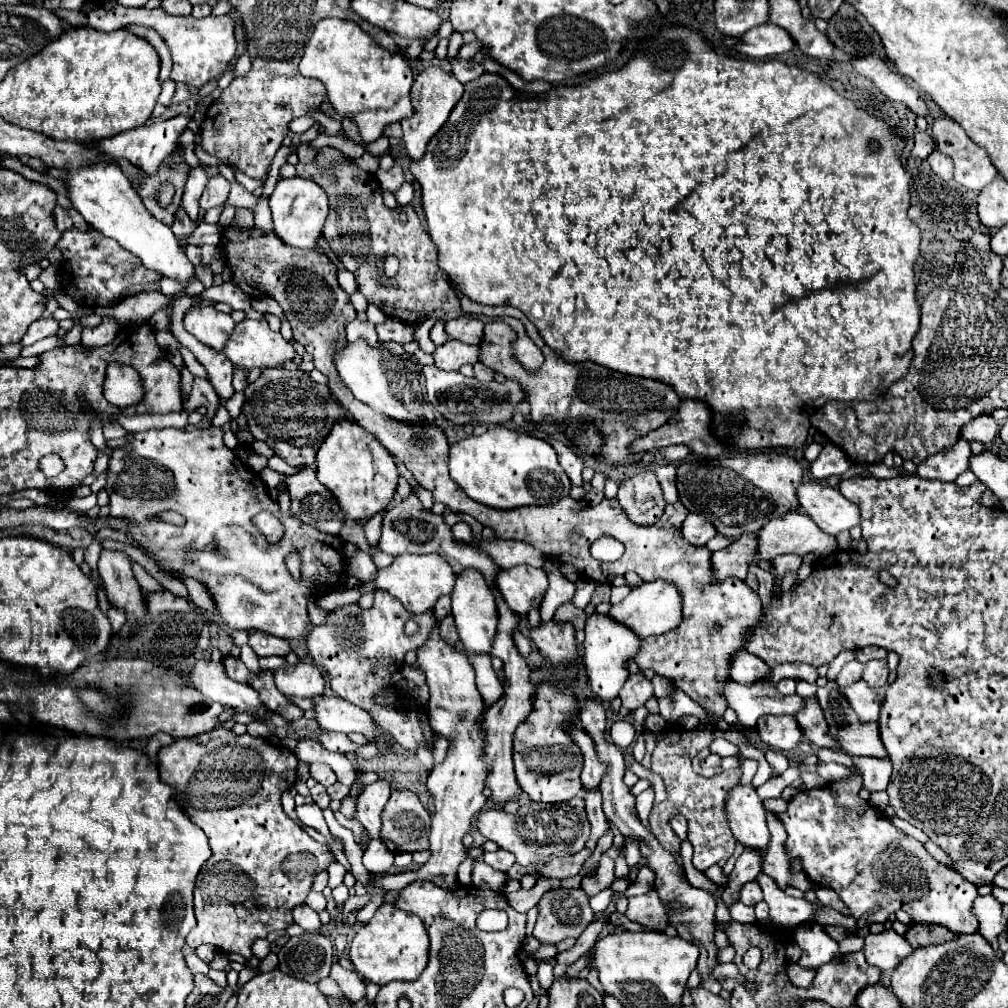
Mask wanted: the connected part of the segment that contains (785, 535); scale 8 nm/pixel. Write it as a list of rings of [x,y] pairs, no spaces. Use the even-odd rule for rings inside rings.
[[[797,510],[787,512],[777,520],[769,520],[759,532],[759,558],[773,560],[781,554],[815,554],[817,558],[829,556],[837,550],[835,536],[829,536]]]

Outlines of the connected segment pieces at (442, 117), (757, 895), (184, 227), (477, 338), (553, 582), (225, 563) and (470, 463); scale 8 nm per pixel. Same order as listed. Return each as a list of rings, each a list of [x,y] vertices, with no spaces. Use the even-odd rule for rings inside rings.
[[[427,66],[423,72],[417,74],[415,84],[411,88],[413,114],[409,118],[403,118],[401,120],[401,126],[403,126],[403,142],[405,142],[407,156],[411,160],[417,160],[417,158],[421,158],[425,154],[427,142],[447,122],[453,106],[461,100],[461,96],[463,96],[463,84],[453,74],[441,70],[439,66]]]
[[[755,880],[749,882],[749,884],[743,884],[743,888],[741,888],[741,902],[743,904],[755,906],[761,900],[763,900],[763,894],[761,894],[761,888],[759,888],[759,884]]]
[[[179,210],[177,212],[177,216],[175,216],[175,224],[173,224],[173,234],[175,234],[175,238],[177,238],[177,242],[179,242],[179,246],[185,250],[187,248],[187,238],[193,234],[193,230],[197,228],[197,224],[193,224],[191,220],[189,220],[189,216],[185,216],[185,210]]]
[[[461,316],[459,320],[449,320],[445,324],[445,332],[449,338],[457,338],[467,344],[479,344],[483,338],[483,322]]]
[[[547,560],[543,568],[547,570],[547,576],[549,576],[549,590],[543,596],[539,612],[541,620],[547,622],[553,618],[555,610],[563,602],[571,602],[573,600],[575,584],[569,582],[567,578],[563,578],[561,572],[559,572],[559,566],[553,564],[551,560]]]
[[[151,428],[151,430],[145,430],[145,432],[135,432],[135,434],[127,434],[127,444],[125,448],[115,448],[111,452],[111,458],[109,458],[109,468],[107,468],[107,484],[105,484],[105,490],[111,498],[109,506],[111,506],[111,516],[129,516],[129,520],[133,520],[133,524],[137,524],[137,528],[129,528],[129,536],[141,544],[147,552],[151,552],[157,560],[157,564],[161,566],[163,572],[167,572],[169,568],[173,568],[173,572],[177,574],[183,574],[183,576],[193,576],[197,580],[201,580],[211,598],[215,600],[219,612],[221,612],[221,618],[235,630],[263,630],[263,632],[269,632],[273,636],[279,636],[279,638],[285,638],[285,640],[293,640],[293,638],[299,638],[301,634],[305,634],[307,626],[309,626],[309,614],[307,614],[307,600],[313,596],[313,592],[329,592],[331,586],[325,582],[325,580],[341,580],[343,574],[345,574],[345,560],[343,560],[343,552],[341,552],[341,540],[335,538],[335,536],[329,536],[329,534],[323,534],[323,532],[317,532],[315,528],[309,528],[307,524],[303,524],[301,520],[295,520],[295,518],[287,518],[281,514],[279,506],[269,498],[269,492],[267,488],[263,486],[263,480],[259,478],[257,472],[253,472],[243,460],[239,460],[237,456],[233,456],[233,452],[223,444],[223,430],[221,428],[207,428],[207,430],[191,430],[191,432],[185,432],[183,428],[163,428],[163,430],[157,430],[157,428]],[[165,510],[175,510],[179,514],[185,516],[185,526],[173,526],[169,522],[163,522],[159,520],[159,514],[165,512]],[[261,510],[267,510],[271,512],[273,516],[277,516],[285,528],[285,534],[279,542],[275,544],[269,544],[265,540],[265,536],[253,526],[253,516],[259,514]],[[293,552],[299,552],[301,556],[301,582],[293,580],[293,576],[289,574],[287,566],[283,564],[283,558],[287,558],[289,554]]]
[[[495,426],[481,436],[469,436],[451,446],[451,478],[465,494],[491,508],[511,510],[529,504],[555,504],[569,496],[571,480],[557,462],[553,446],[535,436],[519,436],[505,426]]]

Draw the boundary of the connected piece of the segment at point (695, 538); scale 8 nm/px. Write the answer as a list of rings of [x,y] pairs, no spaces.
[[[689,514],[683,522],[683,536],[693,546],[705,546],[715,534],[717,530],[713,528],[713,524],[699,514]]]

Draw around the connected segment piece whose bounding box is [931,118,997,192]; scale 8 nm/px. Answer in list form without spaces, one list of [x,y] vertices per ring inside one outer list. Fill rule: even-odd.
[[[937,118],[931,122],[931,134],[937,142],[937,150],[951,156],[955,164],[955,180],[979,192],[997,178],[985,150],[981,150],[951,118]]]

